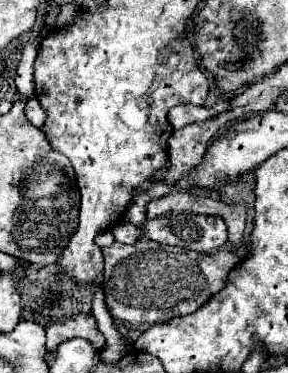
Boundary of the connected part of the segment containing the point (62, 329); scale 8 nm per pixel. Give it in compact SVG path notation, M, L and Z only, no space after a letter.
M76 314L70 318L62 318L62 320L48 324L44 330L46 330L46 338L48 338L46 348L50 354L56 352L60 342L66 342L70 338L84 338L84 340L92 342L92 346L96 346L98 350L102 350L106 344L102 332L98 330L96 318L92 314Z

